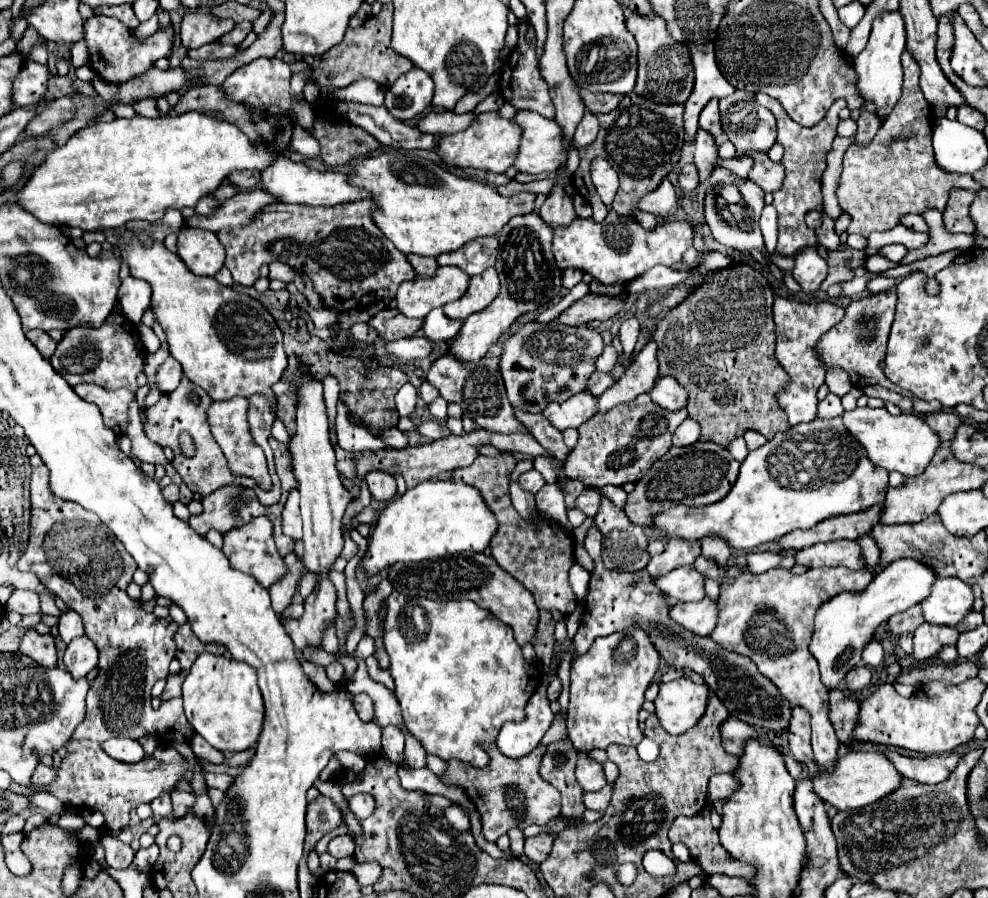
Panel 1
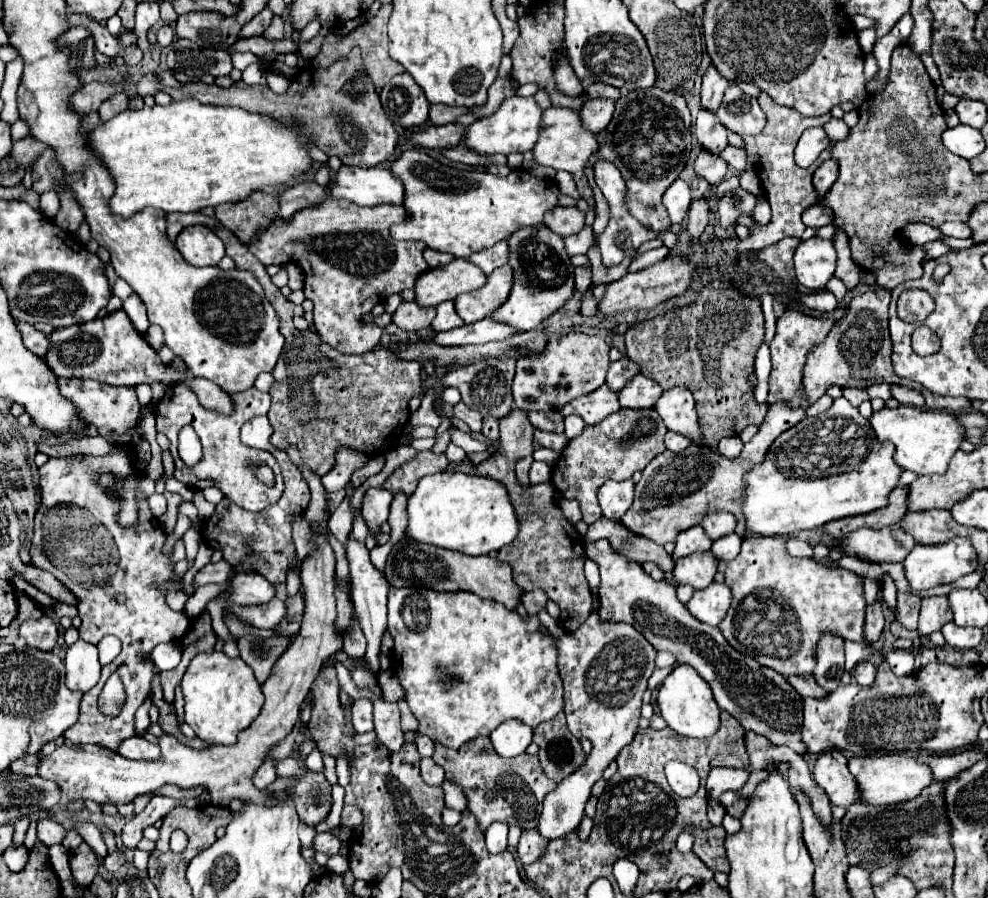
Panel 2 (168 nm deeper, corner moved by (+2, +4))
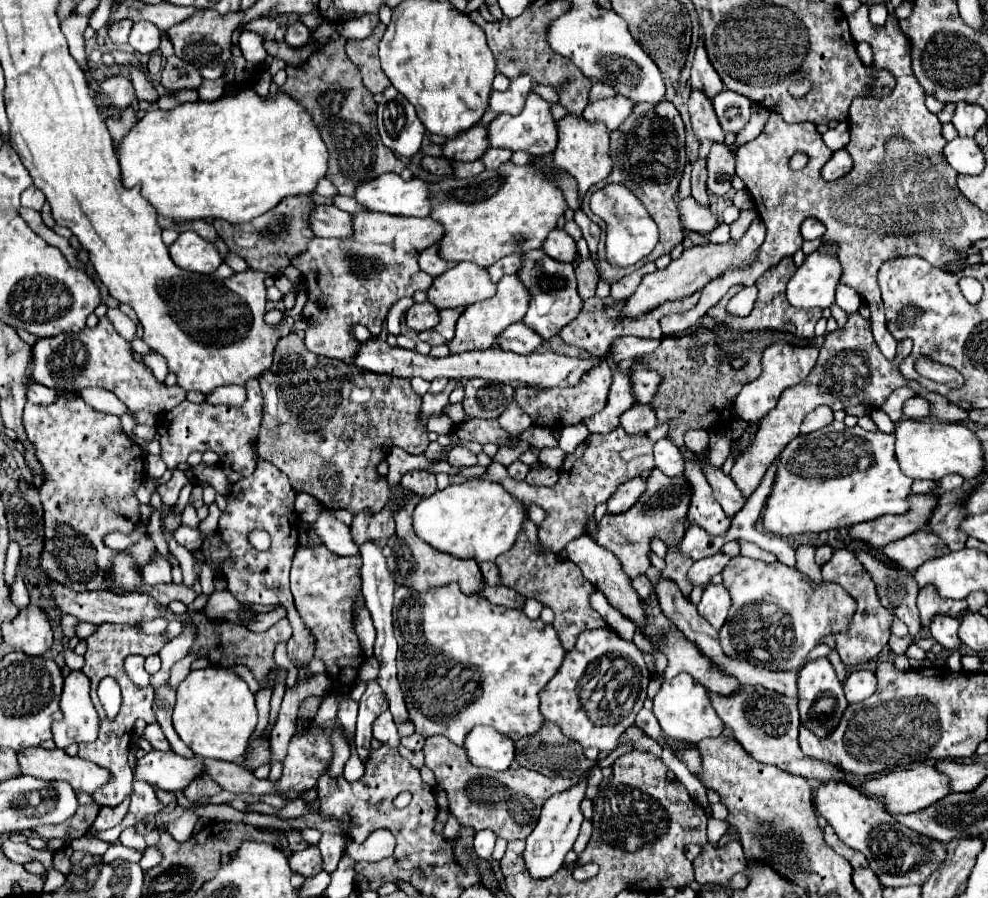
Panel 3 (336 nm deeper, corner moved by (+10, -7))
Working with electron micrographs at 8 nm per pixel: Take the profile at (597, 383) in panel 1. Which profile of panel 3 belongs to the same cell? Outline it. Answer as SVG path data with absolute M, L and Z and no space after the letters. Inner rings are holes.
M648 367L634 369L632 371L632 389L634 389L634 395L636 395L638 403L650 405L650 399L656 395L656 391L660 387L660 381L662 381L662 377Z

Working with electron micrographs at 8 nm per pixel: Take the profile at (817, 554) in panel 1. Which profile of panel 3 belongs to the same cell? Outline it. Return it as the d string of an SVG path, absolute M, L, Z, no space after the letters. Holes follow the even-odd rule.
M918 531L916 535L908 535L904 539L892 541L880 551L908 571L916 571L916 567L920 567L926 559L934 559L938 555L950 553L946 543L942 543L938 535L930 535L930 531Z

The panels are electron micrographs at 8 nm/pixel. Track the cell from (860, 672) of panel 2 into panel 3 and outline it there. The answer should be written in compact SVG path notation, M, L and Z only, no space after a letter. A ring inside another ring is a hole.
M868 669L852 671L844 681L844 693L848 703L858 703L876 691L876 675Z

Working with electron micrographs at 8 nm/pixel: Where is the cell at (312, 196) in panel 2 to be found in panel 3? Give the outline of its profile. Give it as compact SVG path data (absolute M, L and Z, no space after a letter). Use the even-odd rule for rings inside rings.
M318 205L312 215L310 215L310 227L314 231L314 235L318 237L338 237L338 239L346 239L352 237L352 215L340 211L336 205Z

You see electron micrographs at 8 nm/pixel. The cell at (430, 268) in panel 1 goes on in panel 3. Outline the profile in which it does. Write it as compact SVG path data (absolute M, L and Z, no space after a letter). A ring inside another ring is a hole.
M438 243L424 249L418 257L418 263L420 263L420 269L426 271L430 277L438 277L438 275L442 275L444 271L448 271L452 267L452 263L448 263L446 259L442 259L438 255Z

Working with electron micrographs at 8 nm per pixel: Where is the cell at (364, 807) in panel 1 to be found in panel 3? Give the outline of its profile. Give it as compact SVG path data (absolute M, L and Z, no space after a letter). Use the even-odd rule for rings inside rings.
M324 833L322 841L318 843L318 849L322 853L322 869L326 873L332 873L340 861L340 857L342 857L342 851L344 851L344 837Z

